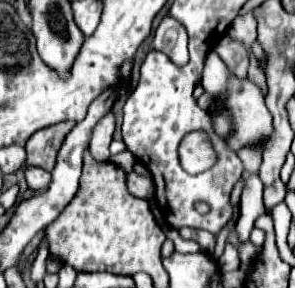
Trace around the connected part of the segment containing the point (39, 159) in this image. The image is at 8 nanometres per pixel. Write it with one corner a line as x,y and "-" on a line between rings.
60,122
50,128
38,130
28,142
26,142
26,166
38,166
48,172
56,166
56,154
66,138
66,134
72,130
72,122

